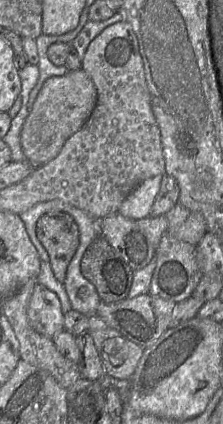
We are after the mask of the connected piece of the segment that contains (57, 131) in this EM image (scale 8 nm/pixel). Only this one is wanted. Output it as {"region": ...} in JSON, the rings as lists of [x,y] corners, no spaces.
{"region":[[[82,68],[70,70],[63,76],[48,78],[39,91],[20,133],[21,147],[26,160],[33,167],[39,167],[54,159],[66,140],[88,120],[96,103],[96,87]]]}

